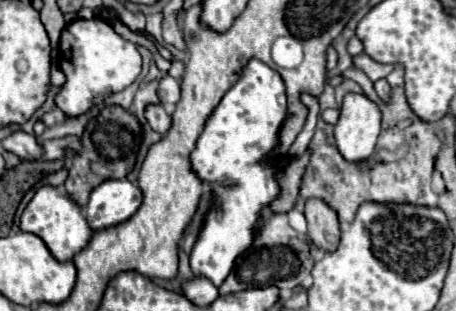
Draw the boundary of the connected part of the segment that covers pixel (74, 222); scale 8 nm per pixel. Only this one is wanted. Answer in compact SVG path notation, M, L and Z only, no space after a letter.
M42 186L36 190L34 198L28 202L22 214L20 230L40 236L58 262L72 260L74 254L80 252L92 236L92 230L82 214L82 208L62 188L54 188L54 186Z

